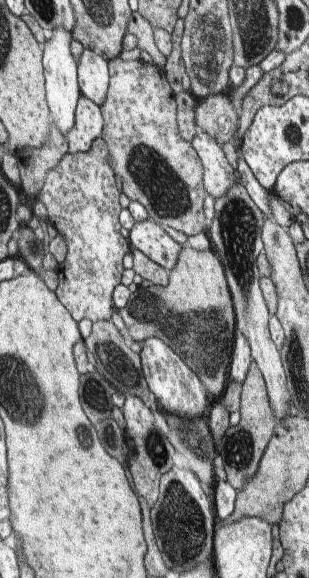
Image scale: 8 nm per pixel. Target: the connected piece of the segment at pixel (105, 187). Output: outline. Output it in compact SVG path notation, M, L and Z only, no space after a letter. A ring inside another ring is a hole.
M99 137L95 139L90 151L67 153L46 175L45 184L37 199L45 204L48 211L45 225L51 233L61 233L68 248L65 261L57 269L60 275L59 287L56 290L58 299L69 309L70 315L79 322L87 319L95 324L100 320L111 320L113 311L116 311L113 307L113 289L117 289L121 283L123 257L129 253L129 243L119 233L121 225L117 217L119 217L121 205L119 205L119 189L115 187L109 148Z

